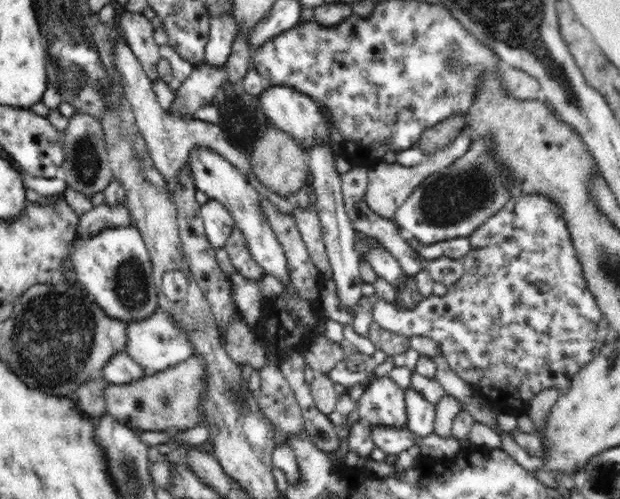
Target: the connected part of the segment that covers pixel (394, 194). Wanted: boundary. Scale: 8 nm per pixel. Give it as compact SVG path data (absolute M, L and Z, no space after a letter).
M465 127L452 143L443 147L442 150L438 150L430 155L425 155L424 161L422 161L420 165L416 165L416 167L404 167L398 162L387 163L384 160L375 161L367 170L368 185L366 185L366 193L364 194L366 204L380 217L393 218L396 209L406 201L407 197L410 197L412 191L414 191L426 177L454 163L456 159L468 151L470 144L470 130Z

